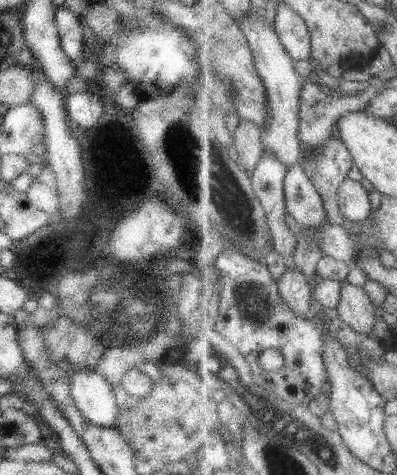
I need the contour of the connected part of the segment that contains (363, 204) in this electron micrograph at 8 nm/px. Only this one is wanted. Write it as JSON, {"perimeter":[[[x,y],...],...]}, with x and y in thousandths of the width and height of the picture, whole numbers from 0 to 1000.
{"perimeter":[[[874,375],[854,400],[854,421],[864,448],[892,467],[914,469],[937,455],[937,417],[932,402],[909,381]]]}

